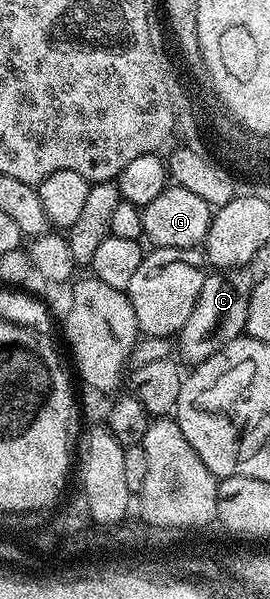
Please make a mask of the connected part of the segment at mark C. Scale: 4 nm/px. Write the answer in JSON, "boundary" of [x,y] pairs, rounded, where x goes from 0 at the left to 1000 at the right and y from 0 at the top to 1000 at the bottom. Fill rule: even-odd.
{"boundary":[[[793,451],[781,452],[756,464],[756,477],[741,477],[741,497],[726,497],[726,511],[711,511],[711,524],[696,524],[696,538],[681,538],[681,544],[663,554],[652,558],[652,588],[663,596],[678,603],[693,601],[693,609],[715,611],[737,608],[741,604],[756,604],[767,598],[774,598],[785,591],[800,591],[815,583],[826,581],[830,576],[848,571],[848,568],[874,568],[885,561],[900,559],[911,551],[911,539],[919,538],[919,511],[926,509],[926,484],[933,479],[933,462],[922,452],[911,451]]]}

